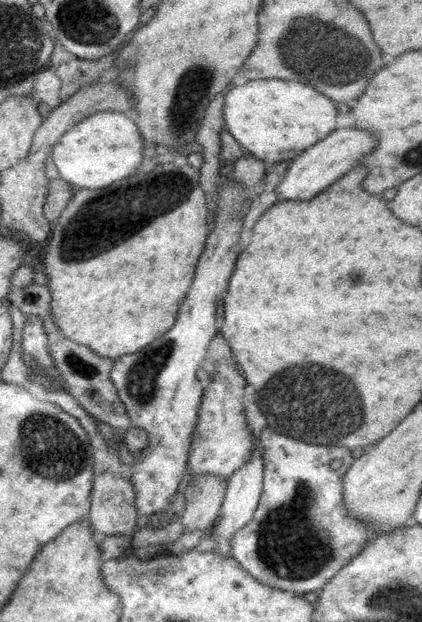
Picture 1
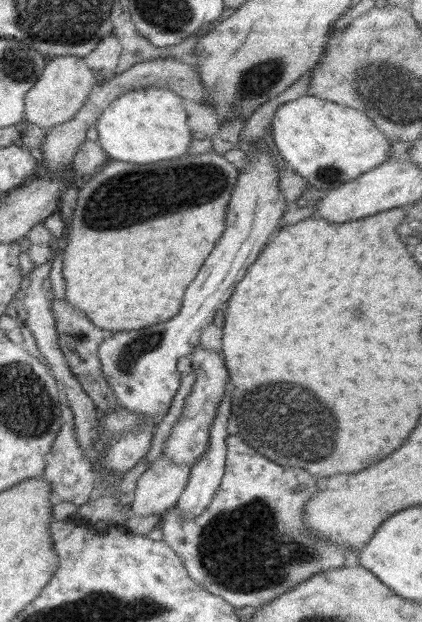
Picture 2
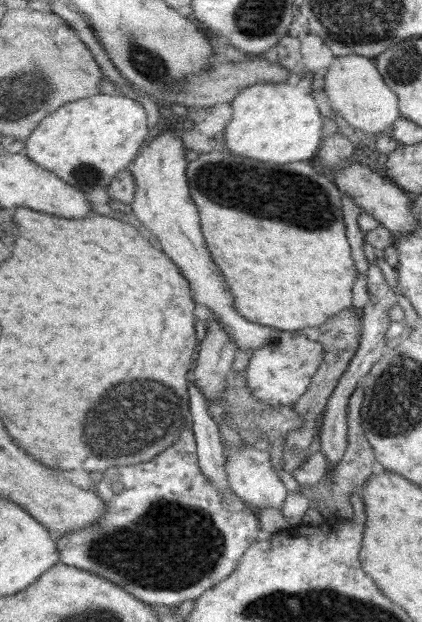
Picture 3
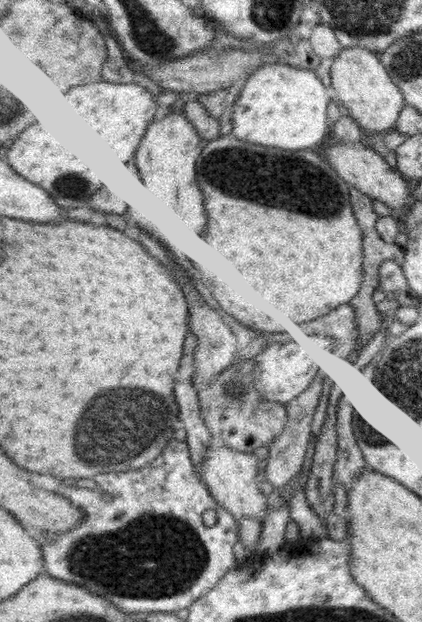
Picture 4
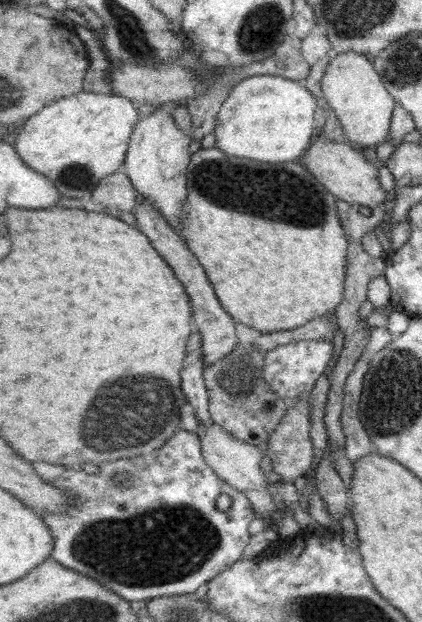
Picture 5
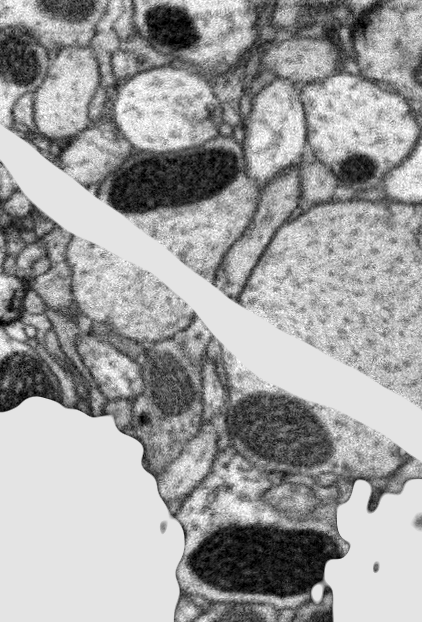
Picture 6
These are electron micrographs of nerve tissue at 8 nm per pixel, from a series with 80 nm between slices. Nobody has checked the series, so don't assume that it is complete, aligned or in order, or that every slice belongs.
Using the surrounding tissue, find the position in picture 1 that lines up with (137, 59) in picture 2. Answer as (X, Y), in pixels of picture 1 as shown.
(77, 85)

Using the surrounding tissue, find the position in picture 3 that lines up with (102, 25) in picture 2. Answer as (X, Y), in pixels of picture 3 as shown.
(319, 25)

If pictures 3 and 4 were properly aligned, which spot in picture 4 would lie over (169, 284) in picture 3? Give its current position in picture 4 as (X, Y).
(162, 292)

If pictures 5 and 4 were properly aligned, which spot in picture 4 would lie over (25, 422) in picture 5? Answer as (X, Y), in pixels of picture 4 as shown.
(18, 429)

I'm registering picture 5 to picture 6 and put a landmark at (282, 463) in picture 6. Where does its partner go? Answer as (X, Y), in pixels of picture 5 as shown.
(126, 444)

